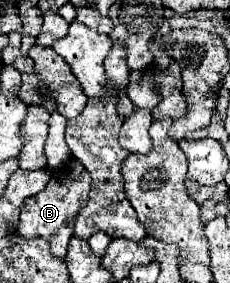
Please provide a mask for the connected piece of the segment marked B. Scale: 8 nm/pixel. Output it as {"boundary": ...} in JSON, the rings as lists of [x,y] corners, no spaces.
{"boundary":[[[72,158],[62,170],[52,172],[52,180],[48,182],[48,186],[42,192],[24,200],[16,232],[20,232],[22,236],[28,236],[28,238],[40,236],[40,238],[48,240],[52,254],[58,258],[64,258],[66,250],[68,250],[68,242],[74,232],[76,212],[88,202],[88,192],[90,192],[90,176],[82,168],[82,164]]]}

